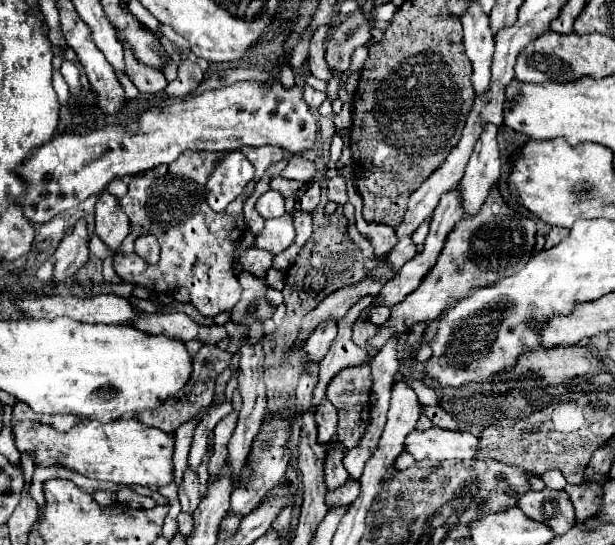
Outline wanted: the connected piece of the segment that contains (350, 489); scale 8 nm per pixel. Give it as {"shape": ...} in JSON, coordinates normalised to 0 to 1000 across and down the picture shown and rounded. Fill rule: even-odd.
{"shape":[[[577,879],[564,883],[561,890],[554,890],[551,897],[545,901],[532,901],[532,934],[541,934],[541,930],[551,930],[551,927],[571,927],[584,908],[584,886]]]}

